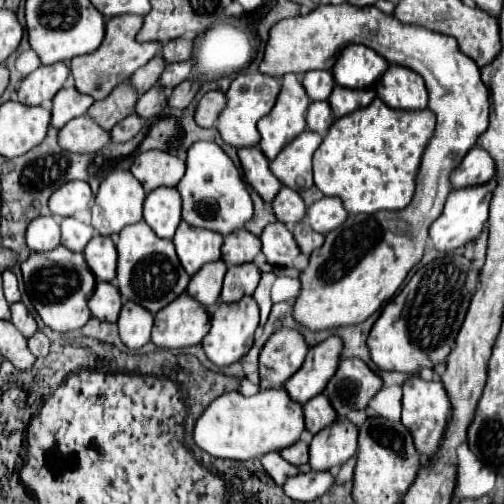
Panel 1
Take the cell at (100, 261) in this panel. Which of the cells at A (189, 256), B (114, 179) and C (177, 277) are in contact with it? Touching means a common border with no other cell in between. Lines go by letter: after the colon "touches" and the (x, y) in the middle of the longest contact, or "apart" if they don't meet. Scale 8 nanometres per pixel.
A: apart
B: touches (102, 235)
C: touches (116, 262)

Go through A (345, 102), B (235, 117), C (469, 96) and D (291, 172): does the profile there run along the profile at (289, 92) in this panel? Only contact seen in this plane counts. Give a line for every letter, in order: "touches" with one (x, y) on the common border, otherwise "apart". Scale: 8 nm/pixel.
A: apart
B: touches (268, 113)
C: touches (292, 73)
D: touches (288, 144)

